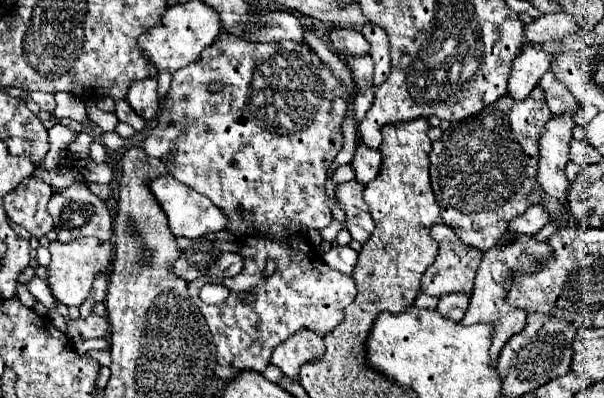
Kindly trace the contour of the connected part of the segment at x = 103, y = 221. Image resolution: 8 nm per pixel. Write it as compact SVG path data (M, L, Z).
M82 182L60 192L54 192L54 196L48 202L48 212L54 218L54 228L58 232L60 242L72 242L74 238L84 236L94 236L104 242L112 238L112 216L108 212L108 206L96 194L92 194Z

